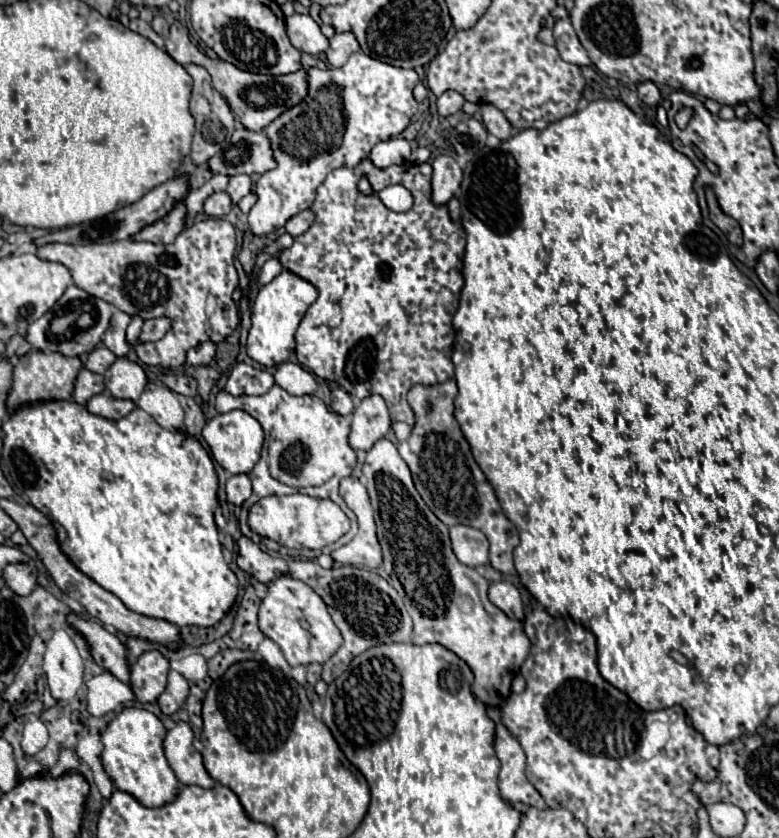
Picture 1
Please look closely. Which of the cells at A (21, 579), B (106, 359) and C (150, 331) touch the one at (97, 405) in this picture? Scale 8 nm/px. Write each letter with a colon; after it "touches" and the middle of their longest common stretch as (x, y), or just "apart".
A: apart
B: apart
C: apart

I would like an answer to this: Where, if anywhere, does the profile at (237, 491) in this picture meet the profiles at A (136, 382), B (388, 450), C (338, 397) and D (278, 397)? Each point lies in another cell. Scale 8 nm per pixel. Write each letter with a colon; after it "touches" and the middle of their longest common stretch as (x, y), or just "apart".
A: apart
B: apart
C: apart
D: touches (251, 487)

